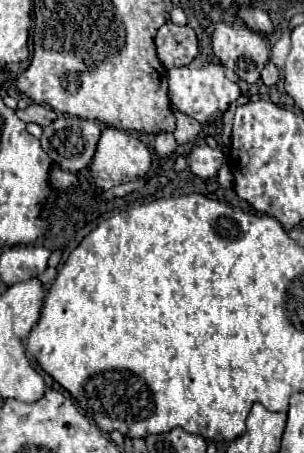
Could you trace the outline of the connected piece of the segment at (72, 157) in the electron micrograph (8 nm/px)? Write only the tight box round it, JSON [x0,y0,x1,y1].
[41,116,101,172]

